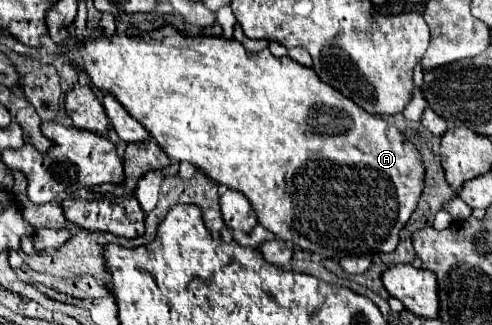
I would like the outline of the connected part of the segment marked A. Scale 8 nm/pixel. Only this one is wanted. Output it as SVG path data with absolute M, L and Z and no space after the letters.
M163 25L147 33L141 33L139 29L130 27L127 31L115 31L113 37L107 37L105 33L101 33L99 37L91 37L83 41L83 45L69 43L67 51L71 51L73 67L77 71L87 73L87 77L99 91L113 95L127 109L127 113L133 119L137 119L155 137L155 141L173 161L177 163L187 161L195 165L197 169L201 169L205 175L209 175L215 183L241 191L249 199L255 215L259 217L257 219L259 225L269 229L277 239L291 241L293 245L305 251L321 253L323 257L329 257L333 261L339 261L345 255L389 253L397 247L399 231L409 221L411 213L415 211L415 205L419 201L419 193L423 187L421 157L417 149L409 141L405 141L405 137L391 123L367 113L365 109L359 109L359 105L355 105L351 99L341 95L331 85L323 83L311 67L299 65L289 57L275 57L271 55L269 49L263 49L259 53L247 53L243 45L235 39L211 37L211 35L187 35L179 31L175 25Z

